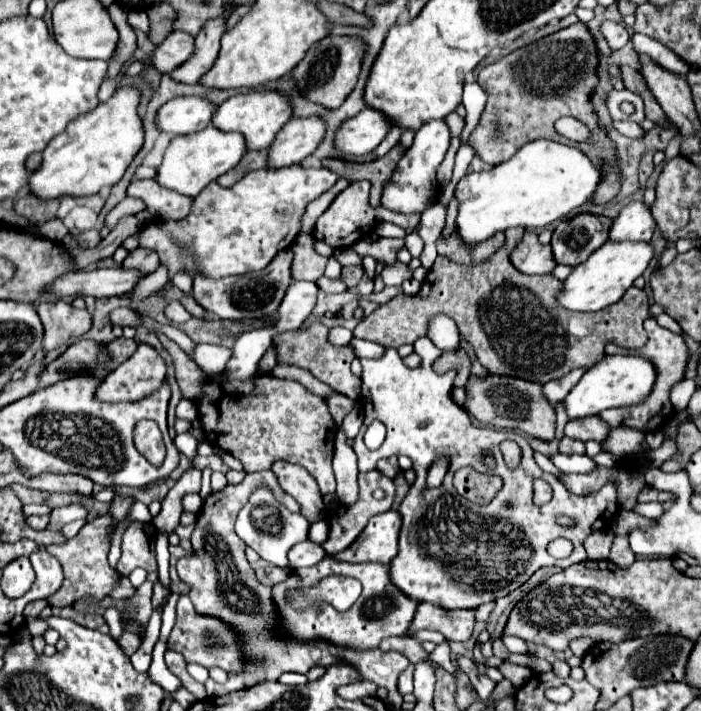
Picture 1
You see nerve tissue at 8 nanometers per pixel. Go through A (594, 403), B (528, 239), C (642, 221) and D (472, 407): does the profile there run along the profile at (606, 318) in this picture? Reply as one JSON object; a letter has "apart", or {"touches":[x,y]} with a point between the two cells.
{"A":{"touches":[596,363]},"B":{"touches":[516,268]},"C":"apart","D":{"touches":[516,376]}}

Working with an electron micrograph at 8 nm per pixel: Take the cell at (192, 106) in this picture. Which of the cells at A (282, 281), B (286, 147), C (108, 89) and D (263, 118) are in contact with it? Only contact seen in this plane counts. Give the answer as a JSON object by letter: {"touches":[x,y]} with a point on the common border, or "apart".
{"A":"apart","B":"apart","C":"apart","D":{"touches":[212,115]}}

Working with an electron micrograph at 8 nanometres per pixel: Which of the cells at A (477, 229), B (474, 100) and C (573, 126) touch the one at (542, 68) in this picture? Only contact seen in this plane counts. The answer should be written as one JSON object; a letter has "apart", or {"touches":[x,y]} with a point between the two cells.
{"A":{"touches":[525,144]},"B":{"touches":[482,109]},"C":{"touches":[565,118]}}

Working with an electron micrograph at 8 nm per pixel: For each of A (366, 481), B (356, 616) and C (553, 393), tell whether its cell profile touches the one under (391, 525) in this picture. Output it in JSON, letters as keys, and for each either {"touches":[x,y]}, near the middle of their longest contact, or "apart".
{"A":{"touches":[362,531]},"B":{"touches":[360,562]},"C":"apart"}

